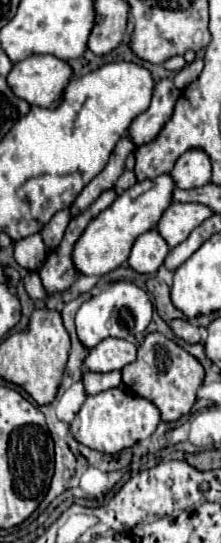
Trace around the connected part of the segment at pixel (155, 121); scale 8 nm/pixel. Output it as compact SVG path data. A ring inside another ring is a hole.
M167 78L155 84L151 106L143 114L139 114L129 126L129 138L133 140L135 146L143 146L145 142L151 142L153 138L157 138L157 134L161 132L161 126L165 126L165 122L171 118L173 106L179 96L181 92Z

